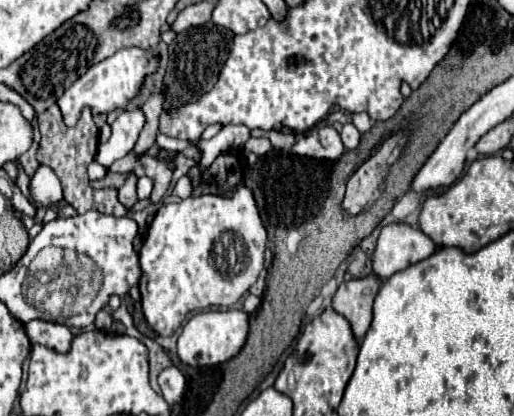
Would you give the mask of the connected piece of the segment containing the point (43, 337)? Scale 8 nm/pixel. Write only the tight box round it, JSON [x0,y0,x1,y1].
[25,319,73,353]

